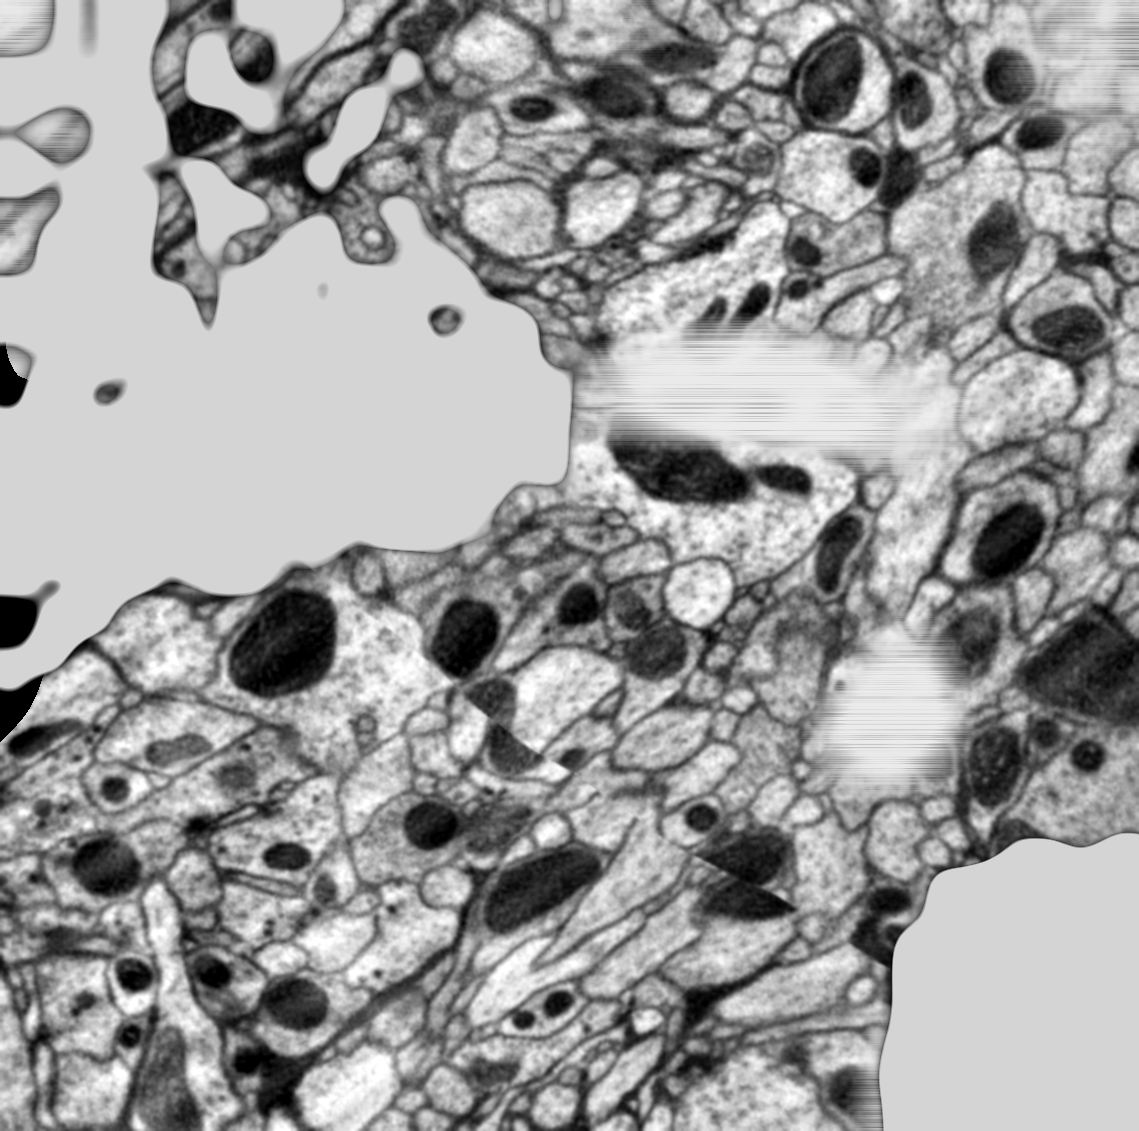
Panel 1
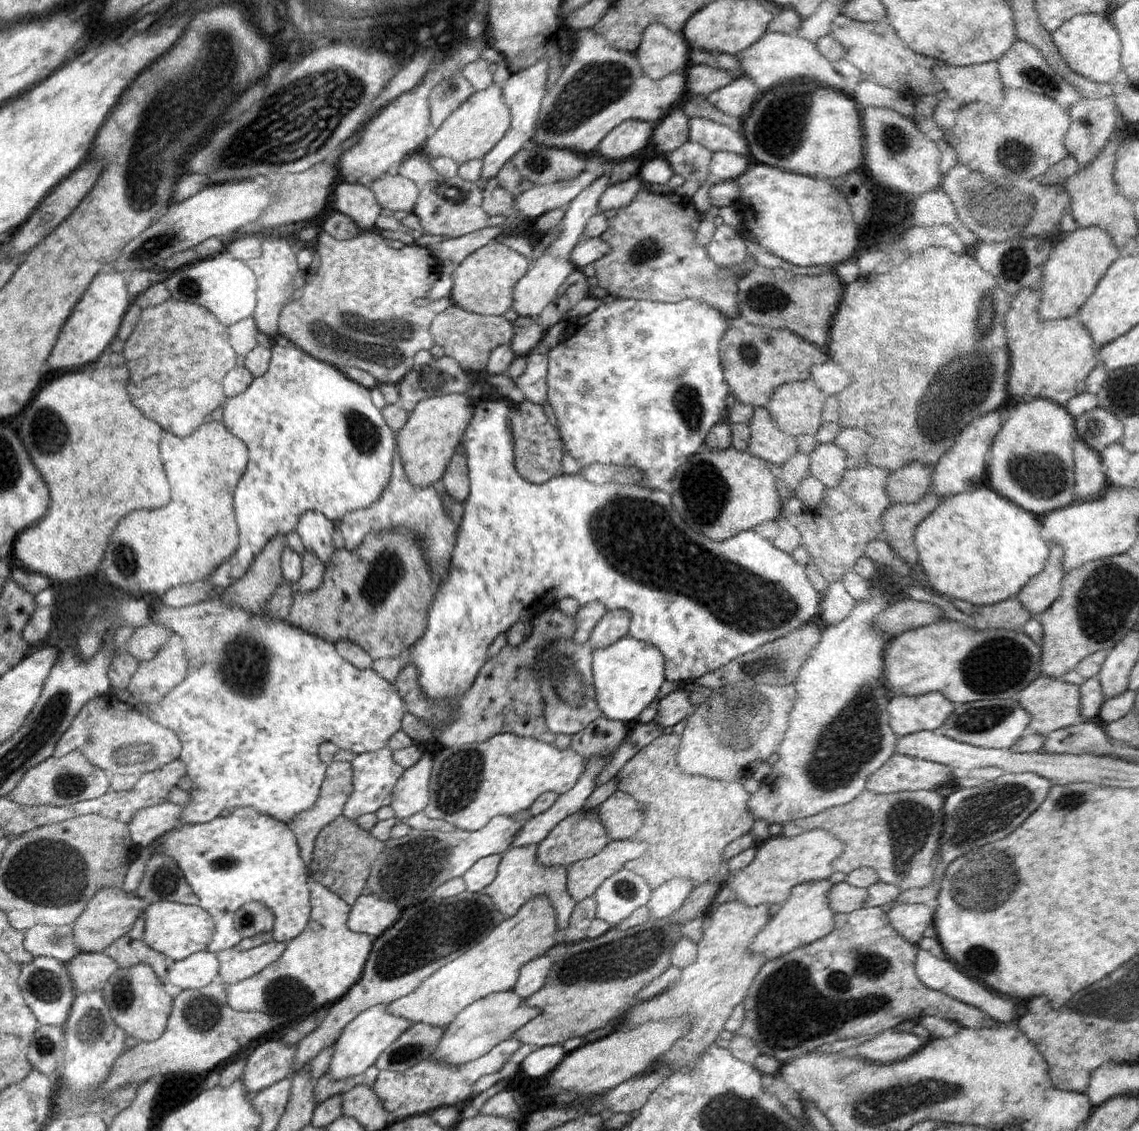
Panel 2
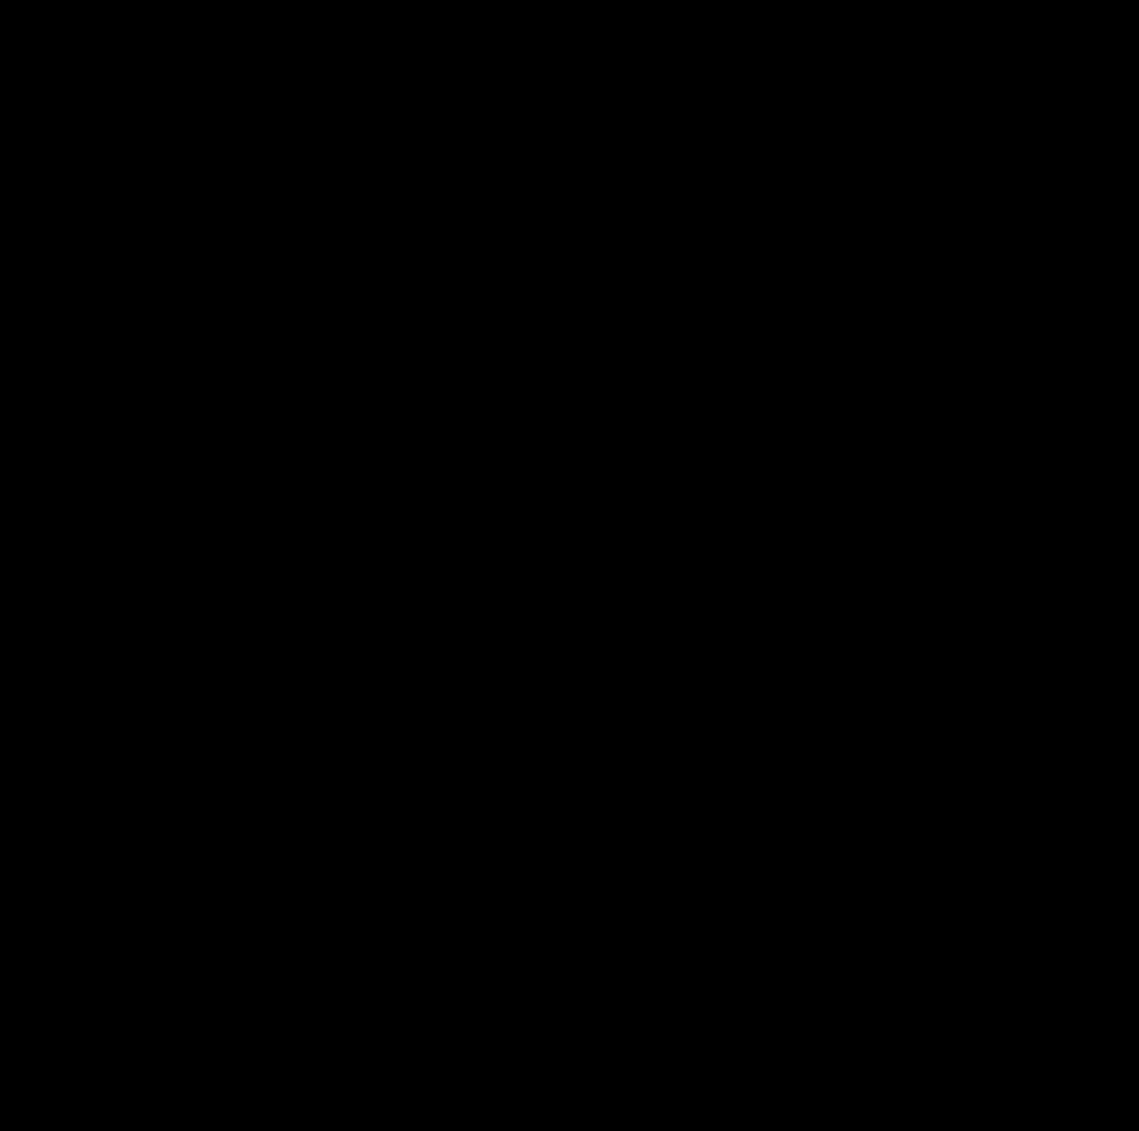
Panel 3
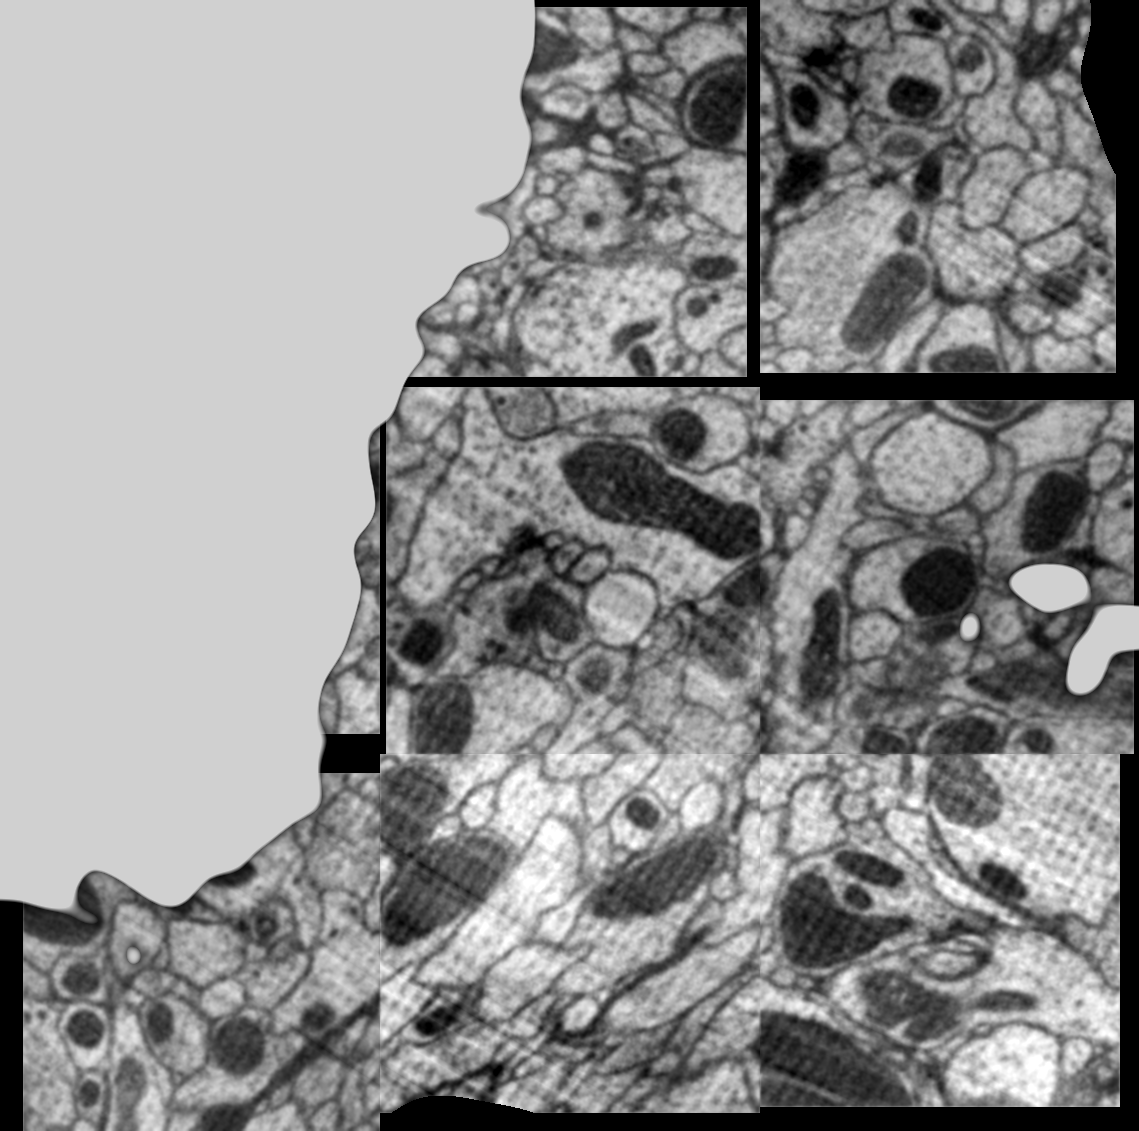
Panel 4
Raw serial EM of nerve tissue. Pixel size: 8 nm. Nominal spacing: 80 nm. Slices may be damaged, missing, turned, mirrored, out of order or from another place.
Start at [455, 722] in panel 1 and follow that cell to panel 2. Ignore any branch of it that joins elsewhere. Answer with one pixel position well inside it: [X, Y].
[411, 798]

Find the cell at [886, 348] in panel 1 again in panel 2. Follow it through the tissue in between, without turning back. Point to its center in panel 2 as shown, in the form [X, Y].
[829, 463]

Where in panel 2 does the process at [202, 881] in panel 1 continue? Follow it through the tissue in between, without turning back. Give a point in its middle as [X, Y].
[114, 913]

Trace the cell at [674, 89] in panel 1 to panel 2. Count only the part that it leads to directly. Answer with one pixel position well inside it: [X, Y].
[629, 140]

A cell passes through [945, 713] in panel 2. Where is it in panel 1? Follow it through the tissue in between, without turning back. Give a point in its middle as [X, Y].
[932, 596]

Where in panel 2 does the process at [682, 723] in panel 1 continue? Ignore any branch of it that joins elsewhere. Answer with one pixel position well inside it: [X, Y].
[577, 838]

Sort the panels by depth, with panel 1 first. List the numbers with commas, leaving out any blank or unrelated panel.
1, 4, 2

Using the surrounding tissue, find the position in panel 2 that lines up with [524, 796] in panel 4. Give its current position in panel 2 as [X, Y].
[520, 869]

